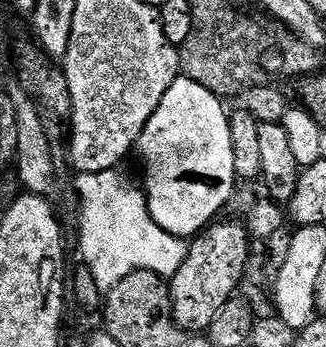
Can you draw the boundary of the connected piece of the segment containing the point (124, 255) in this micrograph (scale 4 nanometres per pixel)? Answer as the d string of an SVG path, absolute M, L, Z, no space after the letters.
M107 169L106 171L98 171L97 173L76 173L74 179L76 179L76 182L74 182L74 188L81 199L78 251L84 256L83 264L94 275L94 283L98 283L100 290L107 291L113 289L119 281L126 279L126 275L130 275L134 271L150 271L165 279L170 279L176 274L178 267L182 267L182 263L186 259L188 245L185 244L181 238L170 235L162 227L158 227L158 223L154 223L154 219L148 210L148 198L139 188L137 188L137 186L136 190L135 187L132 186L122 174L120 174L120 171L117 171L116 169Z

